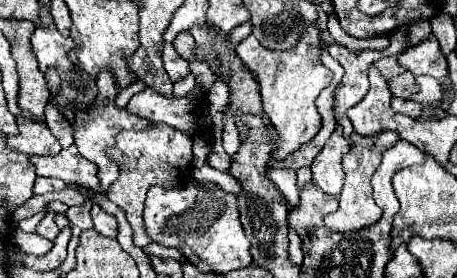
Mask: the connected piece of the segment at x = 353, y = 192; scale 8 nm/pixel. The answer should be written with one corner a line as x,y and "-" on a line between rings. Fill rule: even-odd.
356,132
350,136
350,150
342,158
346,178
344,178
344,188
340,192
340,206
338,206
336,212
332,212
324,218
324,224
326,224
328,230
334,230
334,232
360,230
360,228
372,226
380,220
382,210
376,206
376,202
372,198
370,178
376,172
376,168
380,166
384,150
392,148
396,142
398,142
396,132
380,132
380,136
372,136
372,140
364,140
362,136
356,136

